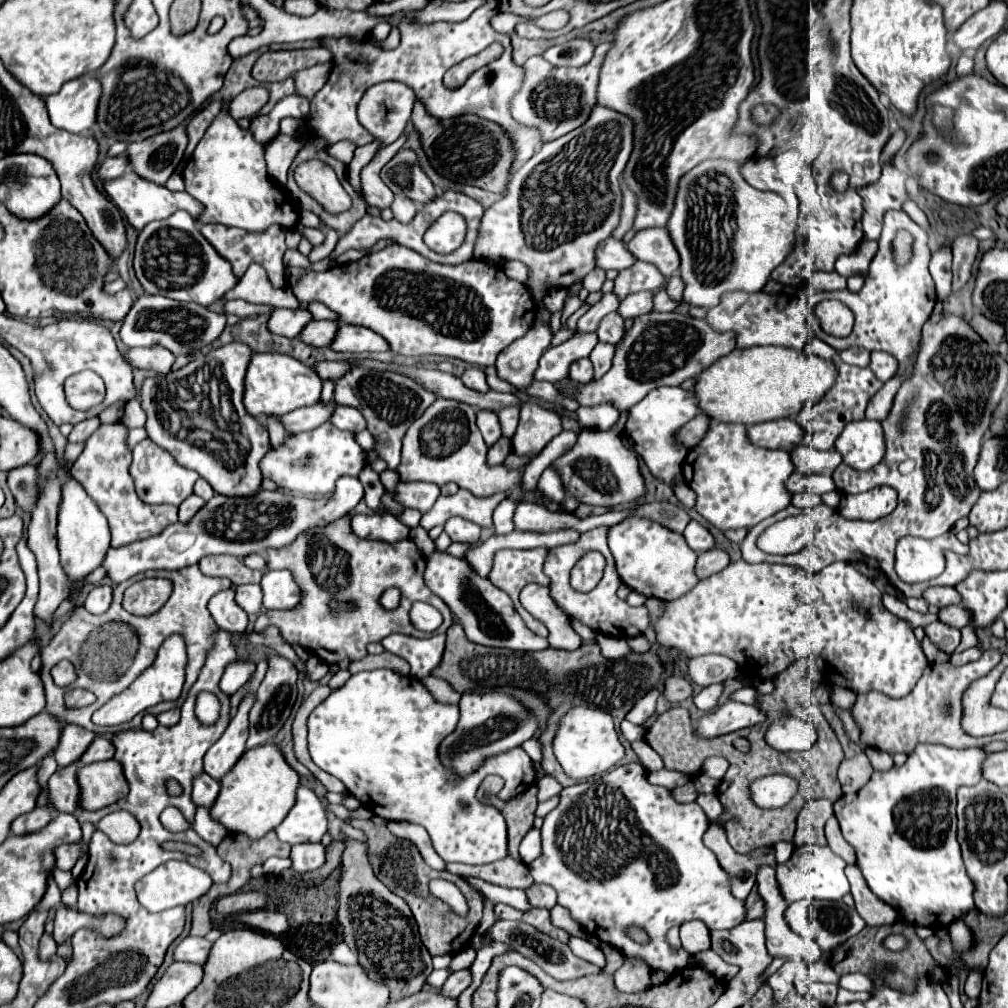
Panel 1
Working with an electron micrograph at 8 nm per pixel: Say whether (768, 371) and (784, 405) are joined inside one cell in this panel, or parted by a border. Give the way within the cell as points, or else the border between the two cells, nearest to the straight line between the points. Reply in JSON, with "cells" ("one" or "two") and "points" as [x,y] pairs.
{"cells":"one","points":[[773,388]]}

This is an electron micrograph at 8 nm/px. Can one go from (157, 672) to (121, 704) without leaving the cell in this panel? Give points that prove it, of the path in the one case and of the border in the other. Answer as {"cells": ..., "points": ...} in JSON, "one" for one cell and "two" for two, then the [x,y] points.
{"cells":"one","points":[[143,692]]}

